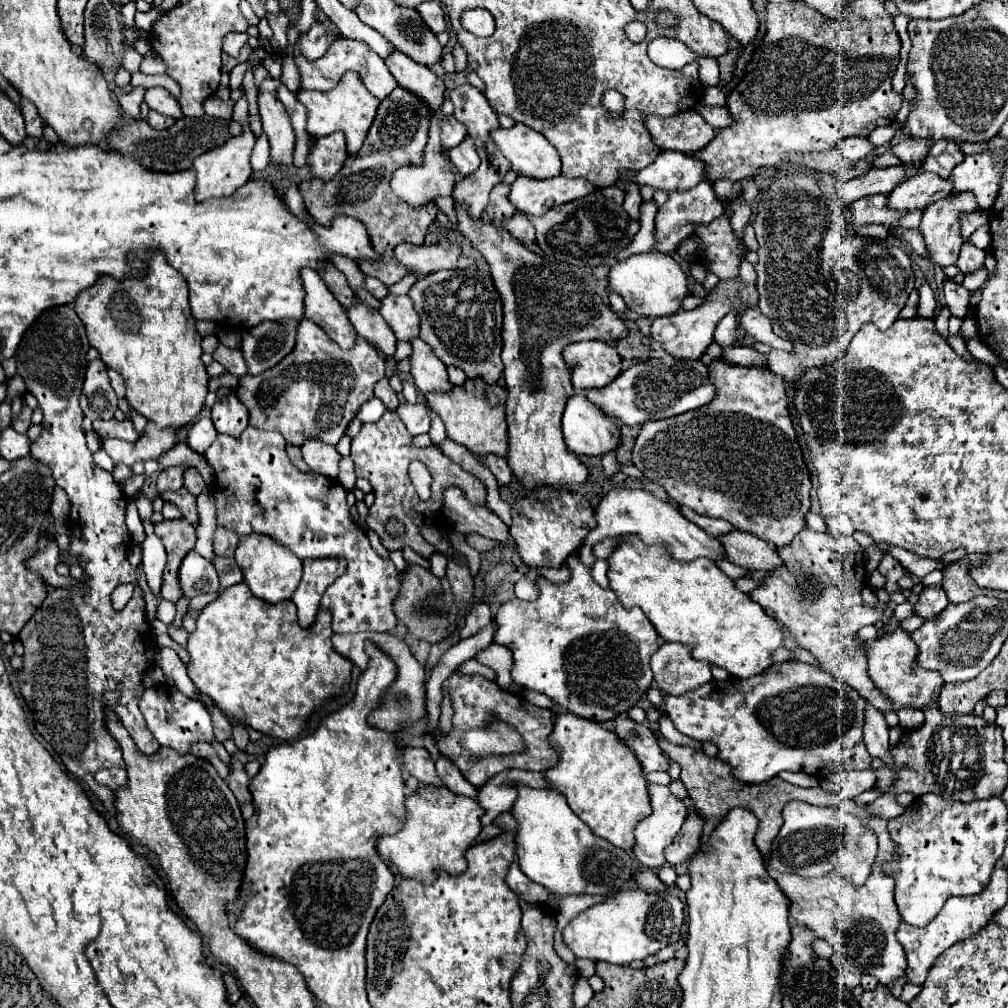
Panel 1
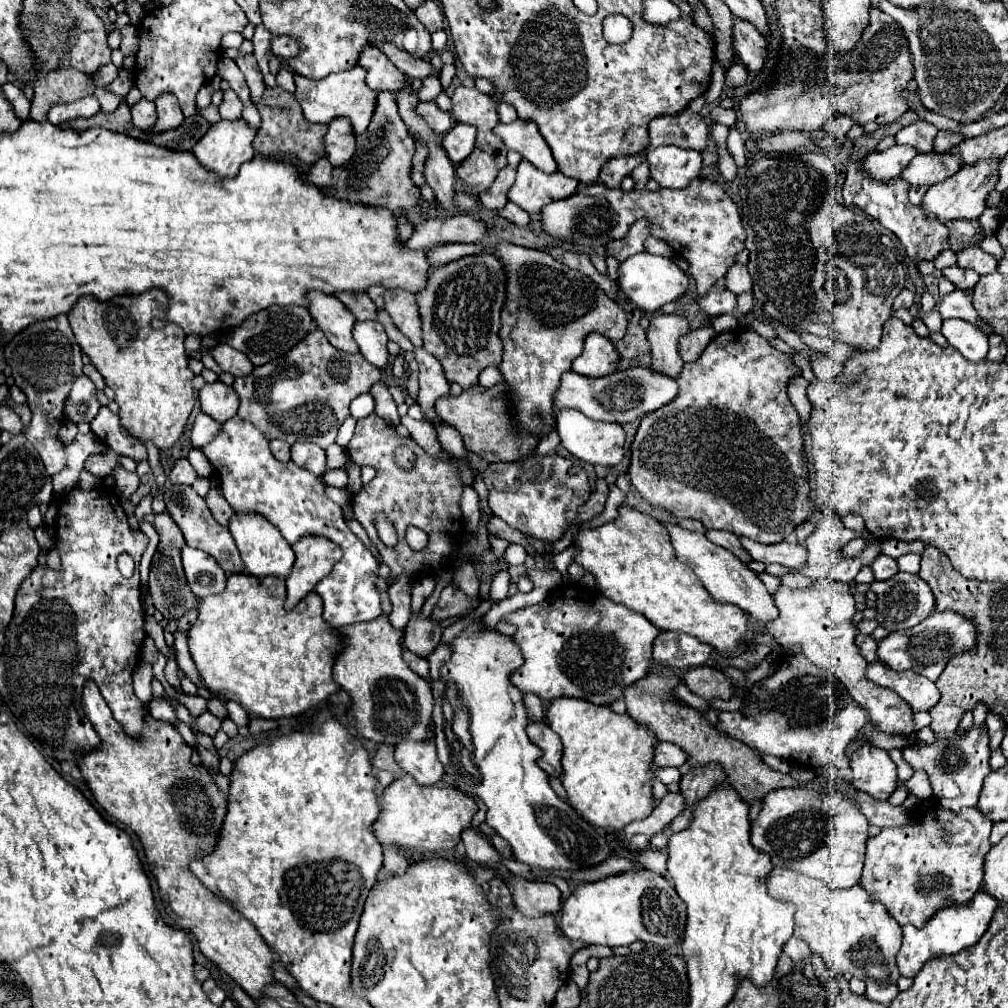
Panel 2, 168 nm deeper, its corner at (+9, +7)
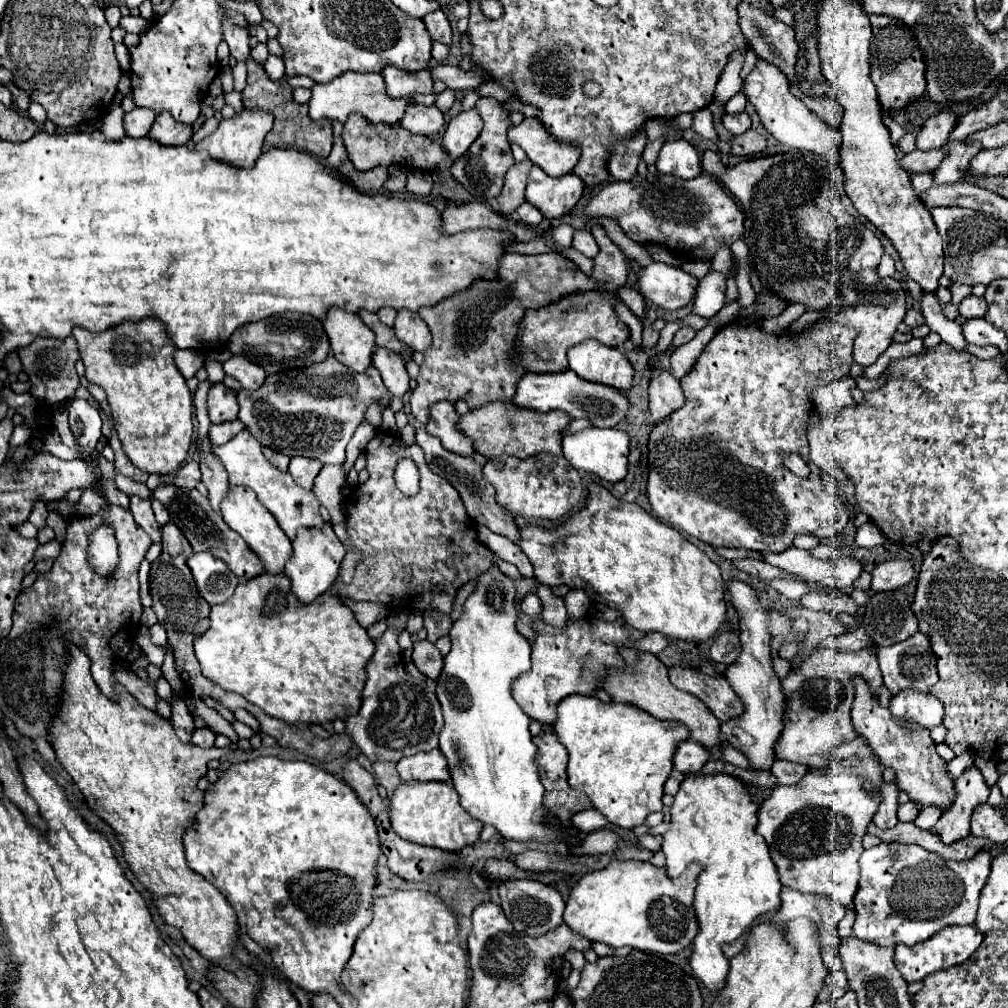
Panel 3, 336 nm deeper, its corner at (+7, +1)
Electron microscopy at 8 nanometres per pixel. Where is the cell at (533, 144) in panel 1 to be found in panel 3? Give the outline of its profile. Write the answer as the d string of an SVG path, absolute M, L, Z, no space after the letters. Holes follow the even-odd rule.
M524 118L508 130L508 140L524 148L528 158L550 176L572 172L580 158L580 148L570 142L558 142L538 118Z

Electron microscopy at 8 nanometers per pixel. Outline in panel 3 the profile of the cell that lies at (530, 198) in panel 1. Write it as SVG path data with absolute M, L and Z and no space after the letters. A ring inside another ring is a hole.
M532 166L526 202L536 206L546 218L560 218L578 204L582 192L584 182L576 174L570 172L560 178L552 178L542 168Z

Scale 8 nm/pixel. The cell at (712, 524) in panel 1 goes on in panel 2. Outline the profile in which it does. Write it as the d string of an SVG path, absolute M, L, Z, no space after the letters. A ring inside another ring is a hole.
M706 530L706 538L712 540L714 544L730 550L732 554L736 554L736 558L740 558L742 562L750 562L750 554L740 546L740 540L736 534L732 532L726 532L726 530Z

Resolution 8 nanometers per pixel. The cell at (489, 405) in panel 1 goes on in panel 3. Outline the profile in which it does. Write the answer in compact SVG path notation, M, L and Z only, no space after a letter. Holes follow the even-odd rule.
M502 402L502 404L486 404L486 408L476 408L470 414L460 416L460 432L466 434L474 442L476 452L484 454L486 458L496 458L504 452L510 456L516 456L516 458L528 458L528 456L534 456L540 452L550 452L554 456L562 456L562 438L564 438L564 432L568 428L570 420L572 418L562 410L552 410L552 412L540 414L536 410L518 408L512 402Z

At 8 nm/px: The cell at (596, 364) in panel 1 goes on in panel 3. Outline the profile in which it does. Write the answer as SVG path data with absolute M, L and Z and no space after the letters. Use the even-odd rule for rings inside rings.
M584 340L568 350L568 362L570 370L582 380L606 384L620 392L628 392L632 386L634 368L618 348L604 346L596 340Z

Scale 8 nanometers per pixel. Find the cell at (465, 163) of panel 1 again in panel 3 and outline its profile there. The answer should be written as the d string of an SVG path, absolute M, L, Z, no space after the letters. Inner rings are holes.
M474 108L462 110L448 122L444 134L444 148L452 154L452 158L460 158L470 148L470 144L478 138L480 130L482 130L480 114Z

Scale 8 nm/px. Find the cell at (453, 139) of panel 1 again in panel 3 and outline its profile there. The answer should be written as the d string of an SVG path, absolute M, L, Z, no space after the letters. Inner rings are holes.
M408 104L406 114L400 120L402 128L406 128L412 134L422 136L434 136L444 126L444 116L436 106L422 106L422 104Z

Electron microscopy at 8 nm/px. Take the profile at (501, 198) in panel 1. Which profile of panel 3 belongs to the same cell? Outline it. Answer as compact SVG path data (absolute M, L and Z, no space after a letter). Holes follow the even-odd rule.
M526 158L524 162L518 162L514 164L508 174L506 174L506 182L504 182L504 190L502 194L496 198L498 202L498 210L502 214L512 214L522 202L524 202L524 190L526 190L526 184L528 184L528 174L530 174L530 168L534 164Z

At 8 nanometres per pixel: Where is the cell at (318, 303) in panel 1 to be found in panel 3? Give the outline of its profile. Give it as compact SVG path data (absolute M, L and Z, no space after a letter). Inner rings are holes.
M338 308L330 310L324 330L338 362L354 372L364 372L372 364L372 352L376 348L374 332L356 314Z

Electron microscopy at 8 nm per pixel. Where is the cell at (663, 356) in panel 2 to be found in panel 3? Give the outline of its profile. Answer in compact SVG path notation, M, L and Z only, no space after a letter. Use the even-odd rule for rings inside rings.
M668 370L652 376L648 392L650 392L650 414L656 424L666 420L672 412L682 408L684 404L680 382Z

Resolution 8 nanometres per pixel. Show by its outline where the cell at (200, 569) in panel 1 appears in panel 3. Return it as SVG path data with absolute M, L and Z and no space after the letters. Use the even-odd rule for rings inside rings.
M196 552L188 560L188 566L194 574L200 596L212 606L226 602L240 582L240 578L210 552Z

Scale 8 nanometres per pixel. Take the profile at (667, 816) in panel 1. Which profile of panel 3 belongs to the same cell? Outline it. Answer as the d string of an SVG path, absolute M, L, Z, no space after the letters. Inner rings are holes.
M686 774L686 778L680 782L680 790L674 796L674 804L670 808L672 820L670 828L664 834L662 852L666 854L668 862L668 874L678 876L684 872L684 868L690 862L700 862L704 870L698 876L696 896L694 896L694 908L700 922L700 932L694 938L694 952L690 956L690 966L696 974L696 978L712 992L720 992L728 974L728 958L722 954L722 944L736 940L742 936L748 928L752 928L754 920L758 920L762 914L776 910L780 906L780 878L776 872L776 866L770 858L768 844L762 836L756 834L758 824L758 804L752 802L748 786L730 776L730 774Z

